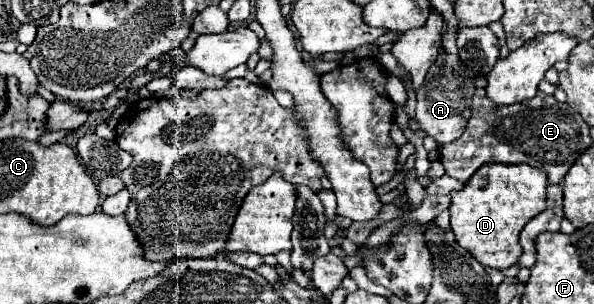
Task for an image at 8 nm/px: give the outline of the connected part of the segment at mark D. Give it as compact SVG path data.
M484 164L480 166L472 178L464 184L462 190L456 190L450 194L450 228L456 234L456 242L466 248L482 266L506 270L518 262L522 256L522 246L518 242L518 236L528 220L532 220L536 214L540 214L546 206L546 186L548 178L542 174L542 170L534 170L532 166L518 166L518 164Z

